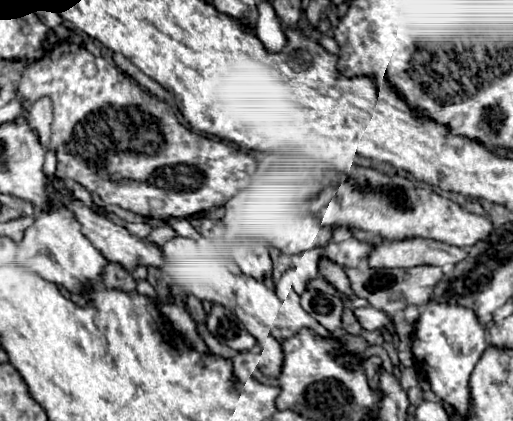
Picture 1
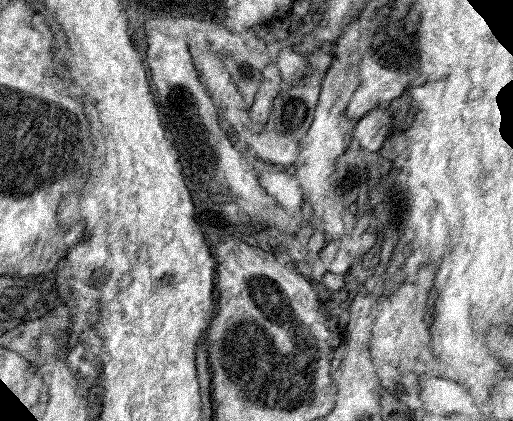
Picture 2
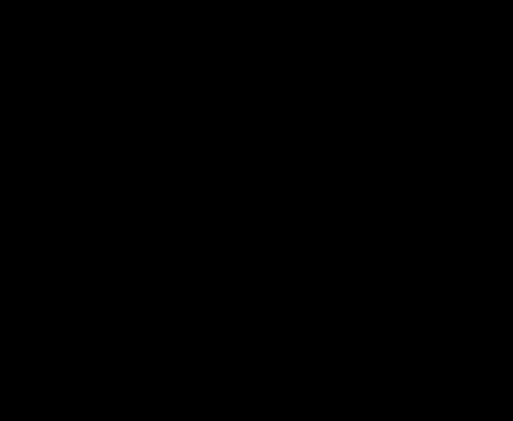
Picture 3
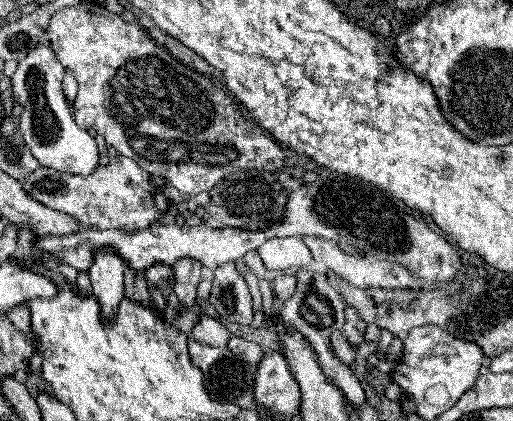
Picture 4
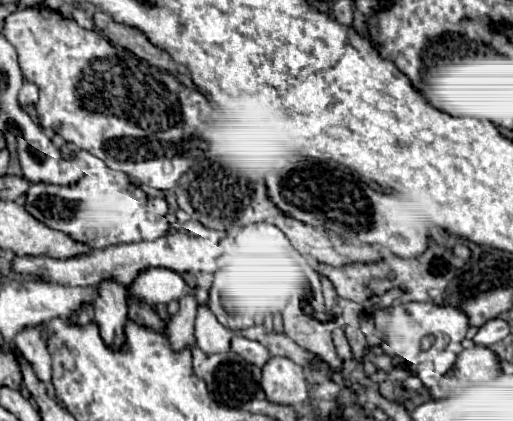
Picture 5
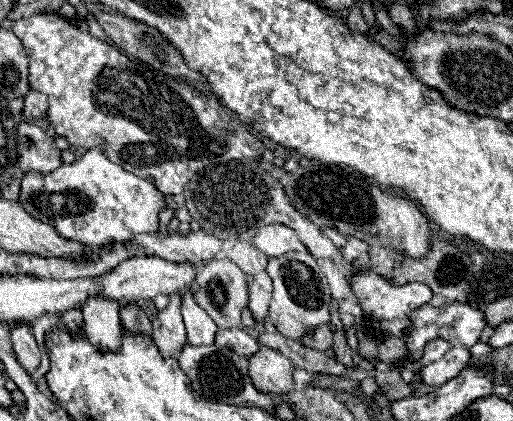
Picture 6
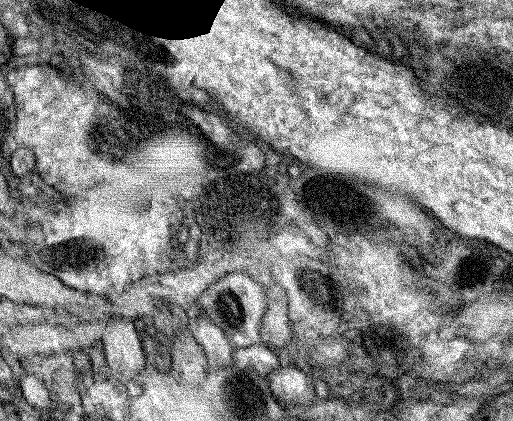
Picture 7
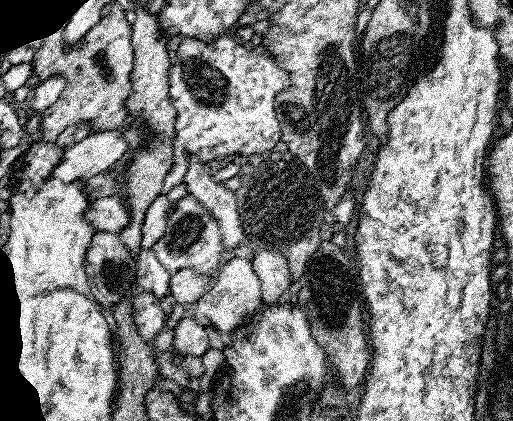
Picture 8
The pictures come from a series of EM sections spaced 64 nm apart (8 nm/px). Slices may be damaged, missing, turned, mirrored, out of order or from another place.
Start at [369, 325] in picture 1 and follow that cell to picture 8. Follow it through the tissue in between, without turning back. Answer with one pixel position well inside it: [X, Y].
[190, 339]

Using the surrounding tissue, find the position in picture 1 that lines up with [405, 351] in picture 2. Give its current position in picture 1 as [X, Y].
[46, 252]

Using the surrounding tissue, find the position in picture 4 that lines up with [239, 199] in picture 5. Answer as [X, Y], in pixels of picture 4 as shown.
[268, 208]

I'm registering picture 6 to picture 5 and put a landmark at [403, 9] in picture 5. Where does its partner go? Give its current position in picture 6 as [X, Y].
[415, 15]

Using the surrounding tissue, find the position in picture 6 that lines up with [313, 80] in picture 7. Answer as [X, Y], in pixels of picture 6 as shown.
[311, 66]

